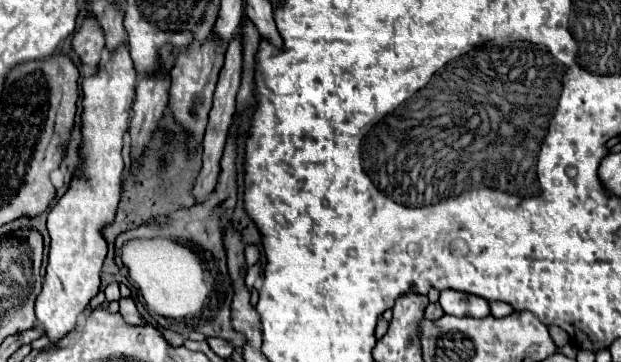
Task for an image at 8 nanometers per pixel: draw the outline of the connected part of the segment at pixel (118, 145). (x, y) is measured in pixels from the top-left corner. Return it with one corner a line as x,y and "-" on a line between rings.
128,46
118,48
110,60
94,74
84,78
82,90
82,142
80,142
80,164
70,180
70,186
66,194
56,202
56,206
48,214
48,232
50,232
50,256
48,256
48,268
44,278
44,288
40,296
36,298
36,324
44,328
46,338
56,344
60,338
64,338
74,326
78,314
84,312
90,298
98,294
100,288
100,270
106,258
106,240
102,230
110,226
116,218
116,208
120,202
122,192
122,142
124,132
128,130
128,112
134,102
134,82
136,82
136,70
132,64
132,58
128,54

